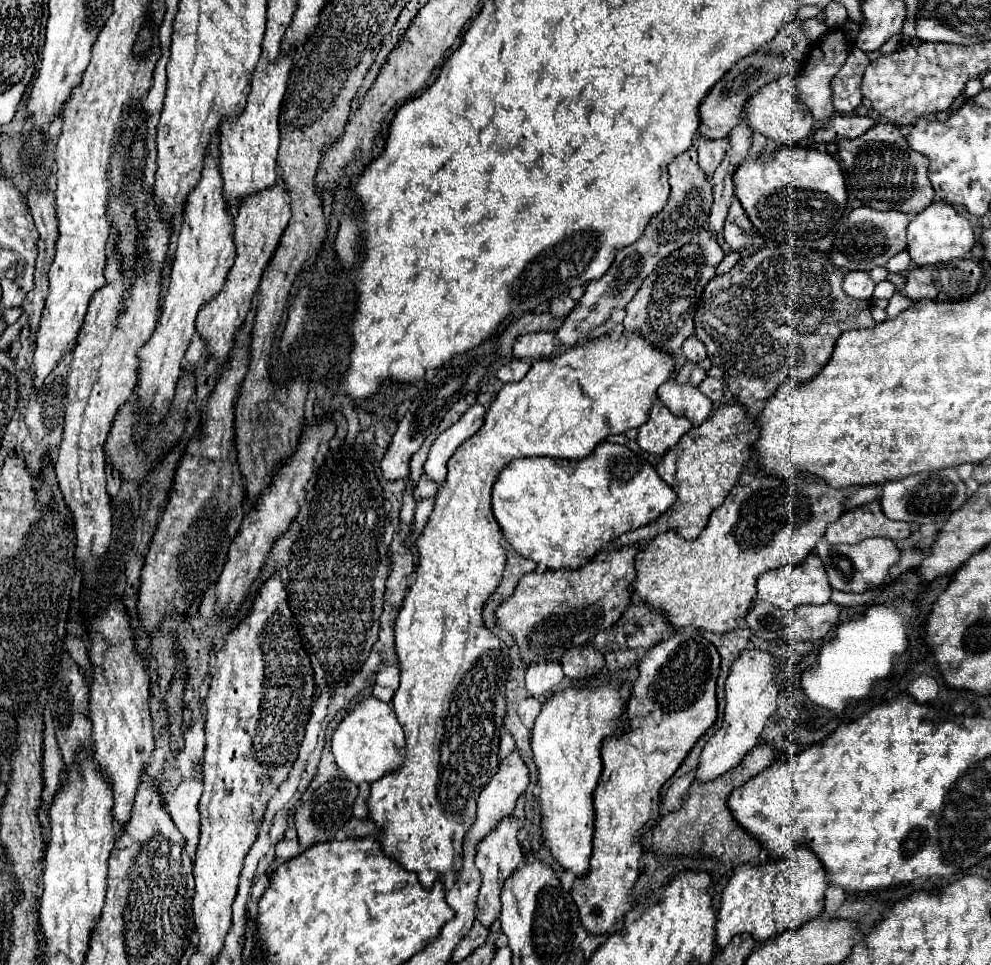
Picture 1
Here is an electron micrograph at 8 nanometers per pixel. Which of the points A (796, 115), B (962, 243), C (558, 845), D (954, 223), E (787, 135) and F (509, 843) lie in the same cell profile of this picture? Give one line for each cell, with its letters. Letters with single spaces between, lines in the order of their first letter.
A E
B D
C
F

